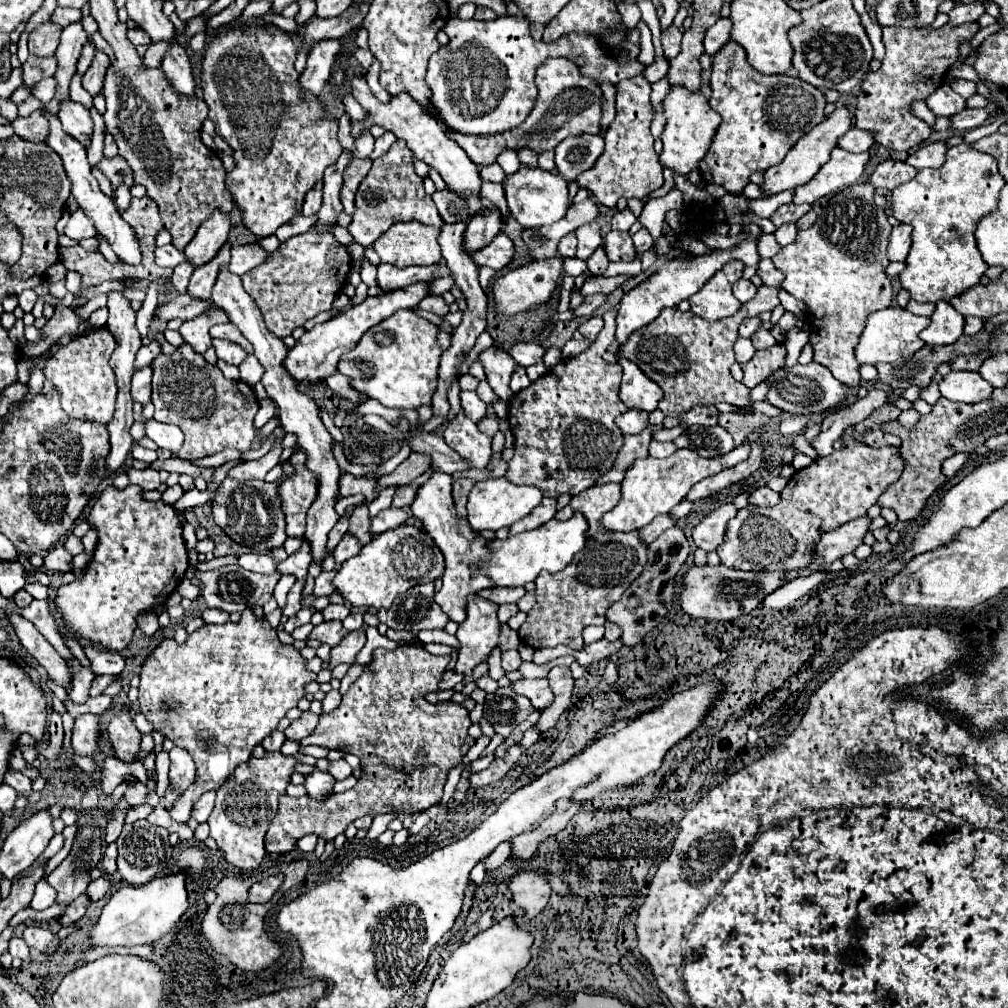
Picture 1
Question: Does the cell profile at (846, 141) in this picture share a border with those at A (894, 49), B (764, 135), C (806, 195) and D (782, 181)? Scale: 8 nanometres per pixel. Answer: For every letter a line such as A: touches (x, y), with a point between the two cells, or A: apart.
A: touches (866, 129)
B: apart
C: touches (850, 151)
D: touches (844, 133)

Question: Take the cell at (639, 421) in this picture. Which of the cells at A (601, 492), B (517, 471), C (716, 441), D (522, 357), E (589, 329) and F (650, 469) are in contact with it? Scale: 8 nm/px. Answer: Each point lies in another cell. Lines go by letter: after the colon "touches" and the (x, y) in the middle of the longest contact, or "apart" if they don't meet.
A: apart
B: touches (617, 424)
C: apart
D: apart
E: apart
F: apart

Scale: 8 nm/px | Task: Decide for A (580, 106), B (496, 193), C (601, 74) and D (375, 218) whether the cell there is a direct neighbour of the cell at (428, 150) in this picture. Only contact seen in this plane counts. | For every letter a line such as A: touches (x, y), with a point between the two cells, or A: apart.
A: touches (461, 148)
B: touches (480, 189)
C: touches (438, 120)
D: touches (407, 145)

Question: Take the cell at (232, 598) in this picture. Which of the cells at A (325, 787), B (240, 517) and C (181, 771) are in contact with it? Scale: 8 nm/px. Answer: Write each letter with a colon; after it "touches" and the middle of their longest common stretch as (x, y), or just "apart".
A: apart
B: apart
C: apart

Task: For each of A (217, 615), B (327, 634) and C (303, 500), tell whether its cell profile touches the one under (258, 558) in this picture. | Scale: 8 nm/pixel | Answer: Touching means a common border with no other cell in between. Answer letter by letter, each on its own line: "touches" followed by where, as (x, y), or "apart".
A: apart
B: apart
C: apart

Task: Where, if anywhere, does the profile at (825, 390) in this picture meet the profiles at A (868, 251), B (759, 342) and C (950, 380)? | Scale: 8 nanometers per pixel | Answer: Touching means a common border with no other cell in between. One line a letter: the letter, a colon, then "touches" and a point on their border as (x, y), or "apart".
A: touches (831, 373)
B: apart
C: apart

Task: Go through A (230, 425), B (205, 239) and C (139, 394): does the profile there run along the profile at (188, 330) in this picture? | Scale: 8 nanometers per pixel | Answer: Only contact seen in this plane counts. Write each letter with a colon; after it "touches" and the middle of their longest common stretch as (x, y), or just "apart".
A: touches (193, 349)
B: apart
C: apart

